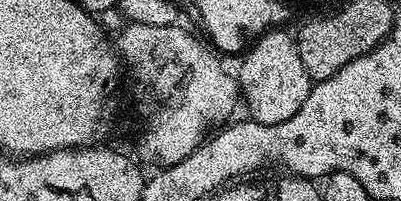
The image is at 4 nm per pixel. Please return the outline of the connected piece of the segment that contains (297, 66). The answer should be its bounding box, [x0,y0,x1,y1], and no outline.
[238,28,314,123]

